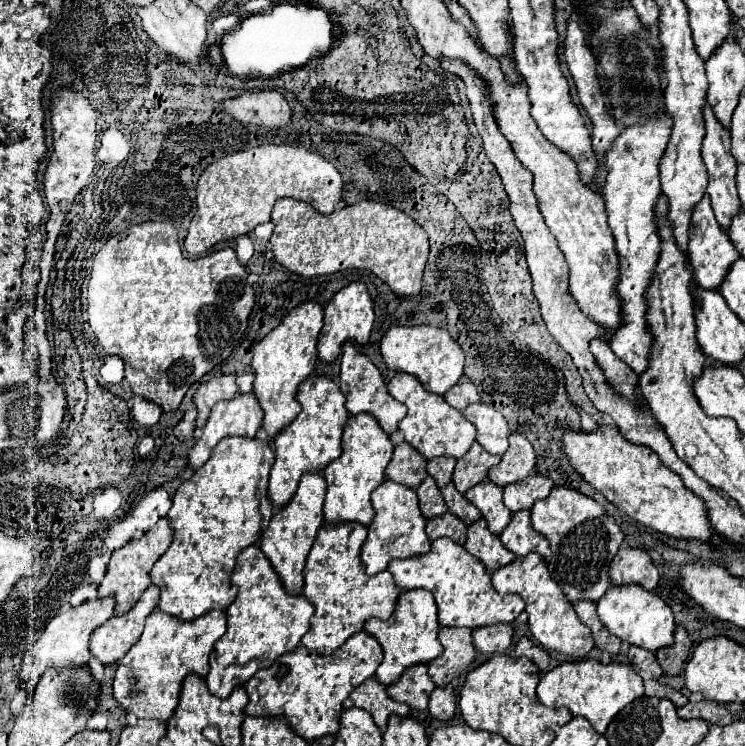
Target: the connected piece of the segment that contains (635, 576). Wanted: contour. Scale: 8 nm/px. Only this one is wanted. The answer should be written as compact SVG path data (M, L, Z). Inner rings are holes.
M623 545L609 565L609 579L613 585L637 583L643 589L653 591L659 581L659 571L645 551Z

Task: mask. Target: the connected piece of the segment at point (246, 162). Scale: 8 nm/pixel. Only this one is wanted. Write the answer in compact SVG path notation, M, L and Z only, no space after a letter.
M261 145L261 147L247 149L247 151L237 151L233 155L225 155L219 161L211 163L199 177L197 199L195 199L197 211L187 229L185 249L189 255L203 255L215 243L237 239L239 235L251 233L257 225L267 223L271 219L275 201L283 199L283 197L293 197L293 199L305 201L309 205L313 205L317 211L331 215L335 211L335 203L341 199L341 191L343 191L343 179L341 179L339 171L329 161L325 161L319 153L307 151L305 147Z

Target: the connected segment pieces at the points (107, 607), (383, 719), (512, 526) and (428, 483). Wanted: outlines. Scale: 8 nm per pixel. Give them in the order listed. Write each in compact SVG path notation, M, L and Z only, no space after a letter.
M109 597L109 599L95 599L95 601L87 601L75 609L69 609L65 613L57 613L45 627L43 635L35 641L35 645L25 653L23 657L23 667L19 671L19 689L27 691L29 697L33 697L35 693L35 687L37 687L37 681L41 679L41 675L55 667L55 669L83 669L89 665L89 659L91 659L91 653L89 653L89 637L91 633L103 625L105 621L109 621L113 617L113 607L115 607L115 601Z
M369 679L365 683L361 683L357 689L353 689L353 693L345 699L345 709L347 707L359 707L365 709L373 715L373 721L383 729L387 725L387 719L391 715L399 715L399 717L407 717L411 713L411 709L405 703L397 703L387 695L387 687L383 687L379 681Z
M517 511L511 515L509 525L499 535L501 543L513 551L517 557L537 553L543 559L549 559L549 543L531 527L529 511Z
M425 477L425 481L417 487L415 493L419 497L419 509L427 519L439 517L439 515L443 515L447 511L445 501L443 501L443 497L439 493L439 487L435 485L433 477Z

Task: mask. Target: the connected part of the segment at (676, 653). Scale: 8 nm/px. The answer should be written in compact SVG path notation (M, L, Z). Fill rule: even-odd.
M677 627L675 629L675 645L657 651L657 661L665 675L677 677L681 673L683 663L687 661L687 655L689 655L689 647L691 647L691 639L689 639L687 631L683 627Z

